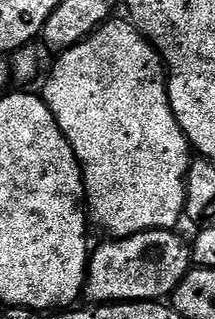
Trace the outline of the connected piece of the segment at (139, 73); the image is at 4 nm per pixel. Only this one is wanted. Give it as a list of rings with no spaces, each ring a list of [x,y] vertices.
[[[113,17],[93,35],[68,51],[59,52],[43,80],[44,104],[54,113],[58,129],[70,141],[84,178],[86,207],[90,219],[112,237],[127,237],[143,231],[171,231],[185,218],[188,168],[194,152],[184,130],[174,117],[168,100],[166,68],[159,51],[127,18]]]

